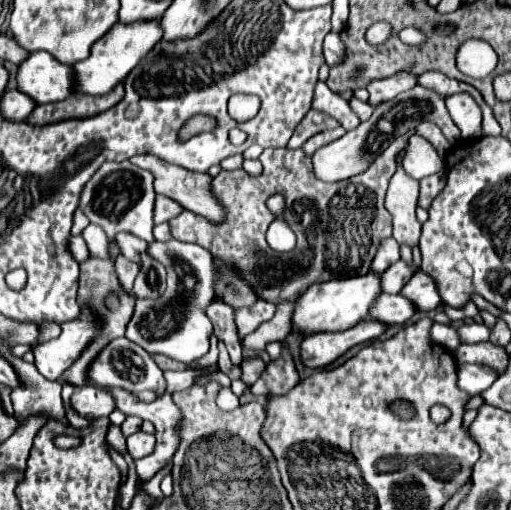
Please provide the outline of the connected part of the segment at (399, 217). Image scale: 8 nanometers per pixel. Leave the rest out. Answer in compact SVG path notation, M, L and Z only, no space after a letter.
M399 165L385 198L385 207L393 215L393 237L399 243L409 243L409 247L417 245L422 230L415 213L419 195L417 185L419 183L403 171L403 165Z

